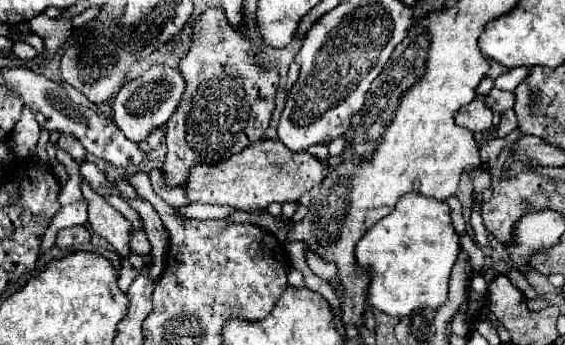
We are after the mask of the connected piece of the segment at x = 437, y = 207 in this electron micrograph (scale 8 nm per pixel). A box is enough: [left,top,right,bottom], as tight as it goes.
[356,191,460,317]

